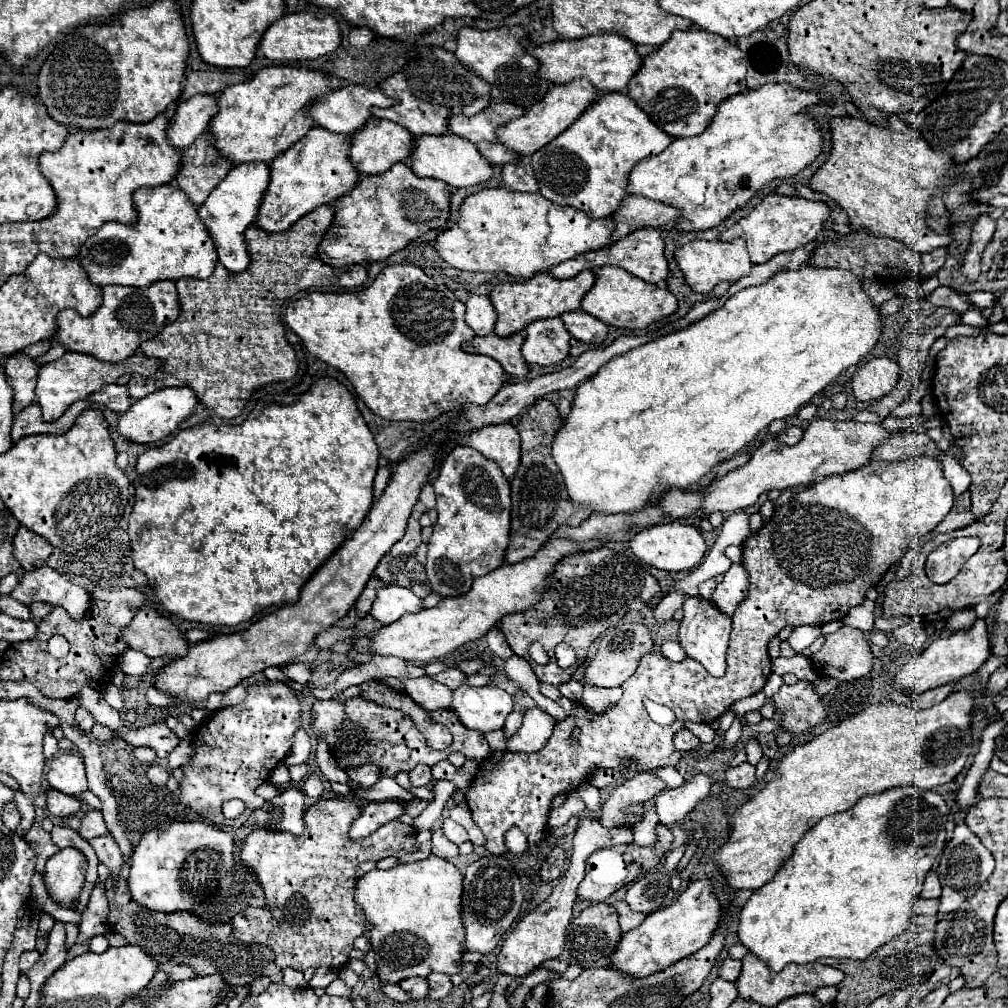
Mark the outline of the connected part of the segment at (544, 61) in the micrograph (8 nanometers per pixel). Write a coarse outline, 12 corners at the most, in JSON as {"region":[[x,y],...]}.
{"region":[[590,35],[528,47],[550,83],[588,79],[624,91],[640,69],[634,43]]}

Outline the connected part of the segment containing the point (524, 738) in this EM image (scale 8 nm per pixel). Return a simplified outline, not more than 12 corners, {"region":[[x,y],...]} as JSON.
{"region":[[538,707],[524,713],[508,749],[534,753],[550,738],[554,718]]}

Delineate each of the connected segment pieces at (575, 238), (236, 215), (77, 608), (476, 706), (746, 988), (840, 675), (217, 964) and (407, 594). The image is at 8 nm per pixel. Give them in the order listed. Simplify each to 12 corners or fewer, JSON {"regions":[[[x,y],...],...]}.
{"regions":[[[504,187],[468,195],[436,253],[532,277],[610,245],[610,221]],[[268,163],[228,171],[198,217],[218,261],[248,267],[242,231],[256,219]],[[48,565],[22,575],[10,593],[22,605],[60,605],[88,619],[91,596]],[[462,685],[452,709],[468,729],[504,727],[514,701],[500,687]],[[752,953],[742,959],[738,993],[776,1007],[780,1001],[838,985],[844,973],[786,965],[770,973]],[[846,625],[810,655],[820,675],[862,679],[872,671],[864,631]],[[122,867],[108,923],[158,965],[248,985],[282,981],[266,945],[230,923],[134,905]],[[390,585],[378,593],[370,615],[390,625],[418,613],[422,599]]]}

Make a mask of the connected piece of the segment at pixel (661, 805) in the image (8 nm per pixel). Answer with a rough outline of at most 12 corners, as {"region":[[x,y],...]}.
{"region":[[698,773],[656,797],[660,823],[682,821],[708,797],[712,777]]}

